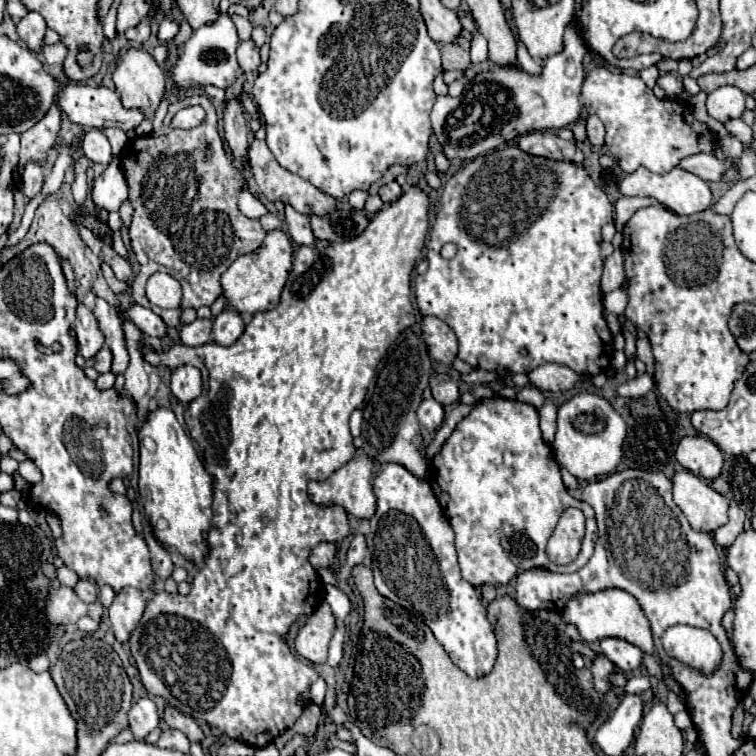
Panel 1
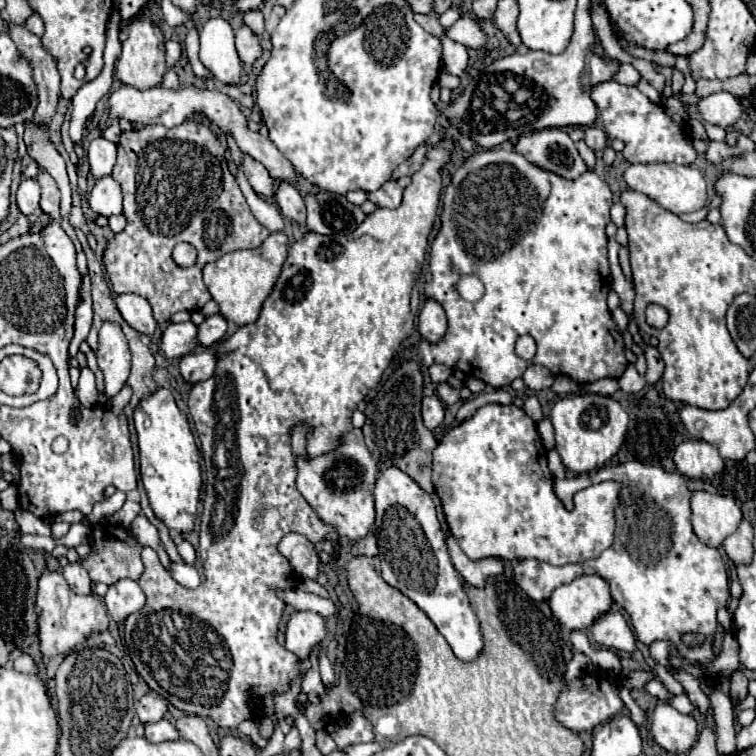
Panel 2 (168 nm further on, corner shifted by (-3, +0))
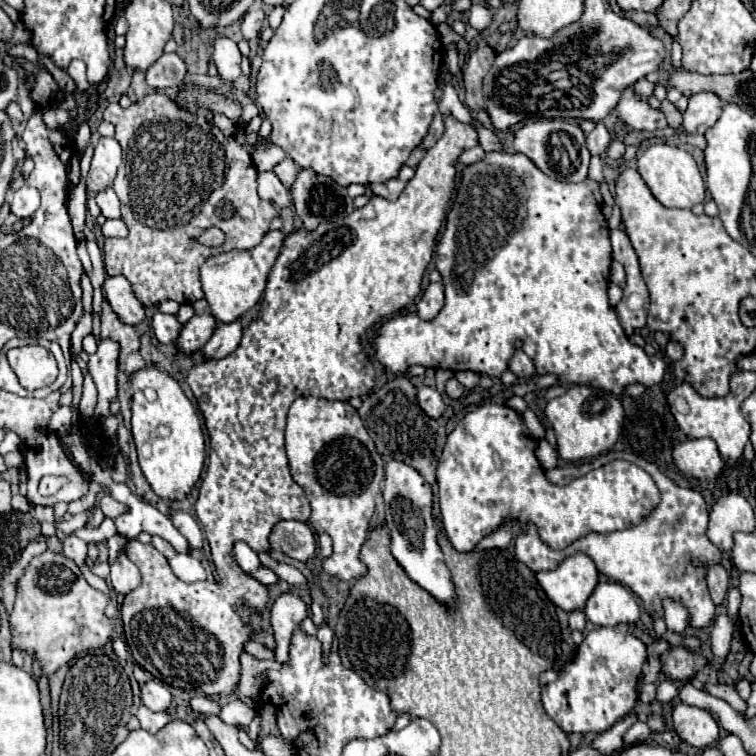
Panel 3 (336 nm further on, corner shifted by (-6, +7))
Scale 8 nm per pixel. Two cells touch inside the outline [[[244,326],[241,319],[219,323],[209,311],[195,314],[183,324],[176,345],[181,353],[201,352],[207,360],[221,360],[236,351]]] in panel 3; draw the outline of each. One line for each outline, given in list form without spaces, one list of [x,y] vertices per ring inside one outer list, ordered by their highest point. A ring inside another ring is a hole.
[[[209,311],[192,316],[188,322],[183,324],[180,336],[178,336],[176,345],[179,351],[197,353],[210,340],[218,324],[216,317]]]
[[[241,319],[230,323],[219,323],[210,340],[198,352],[201,352],[207,360],[226,358],[238,348],[244,326],[245,322]]]

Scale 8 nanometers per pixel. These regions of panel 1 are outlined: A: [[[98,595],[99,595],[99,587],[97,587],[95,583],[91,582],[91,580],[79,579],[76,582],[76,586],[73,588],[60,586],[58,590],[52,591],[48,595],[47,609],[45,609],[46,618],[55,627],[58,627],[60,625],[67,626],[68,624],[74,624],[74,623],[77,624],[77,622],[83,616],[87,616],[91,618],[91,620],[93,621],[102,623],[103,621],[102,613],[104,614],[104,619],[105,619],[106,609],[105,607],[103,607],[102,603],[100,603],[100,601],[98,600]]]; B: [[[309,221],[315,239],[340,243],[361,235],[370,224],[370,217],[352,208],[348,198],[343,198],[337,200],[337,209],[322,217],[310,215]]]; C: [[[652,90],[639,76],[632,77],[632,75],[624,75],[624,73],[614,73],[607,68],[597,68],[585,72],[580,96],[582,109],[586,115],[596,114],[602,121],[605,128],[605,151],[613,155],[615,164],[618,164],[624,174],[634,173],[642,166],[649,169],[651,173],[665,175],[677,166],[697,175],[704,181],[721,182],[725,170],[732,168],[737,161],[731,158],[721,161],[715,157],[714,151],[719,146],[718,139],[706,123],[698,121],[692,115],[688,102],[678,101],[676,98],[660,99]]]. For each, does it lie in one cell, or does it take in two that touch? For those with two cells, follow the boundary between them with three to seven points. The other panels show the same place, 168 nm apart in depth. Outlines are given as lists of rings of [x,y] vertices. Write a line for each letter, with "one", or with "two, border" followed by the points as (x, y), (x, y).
A: two, border (73, 587), (76, 595), (81, 600), (85, 602), (97, 600)
B: one
C: two, border (713, 155), (706, 152), (695, 152), (684, 156), (677, 165)

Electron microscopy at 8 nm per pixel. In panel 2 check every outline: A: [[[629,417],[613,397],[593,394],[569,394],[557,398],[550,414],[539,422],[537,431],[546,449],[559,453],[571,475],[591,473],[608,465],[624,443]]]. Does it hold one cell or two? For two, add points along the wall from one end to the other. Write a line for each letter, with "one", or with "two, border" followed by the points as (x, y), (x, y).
A: two, border (548, 417), (553, 429), (555, 447)

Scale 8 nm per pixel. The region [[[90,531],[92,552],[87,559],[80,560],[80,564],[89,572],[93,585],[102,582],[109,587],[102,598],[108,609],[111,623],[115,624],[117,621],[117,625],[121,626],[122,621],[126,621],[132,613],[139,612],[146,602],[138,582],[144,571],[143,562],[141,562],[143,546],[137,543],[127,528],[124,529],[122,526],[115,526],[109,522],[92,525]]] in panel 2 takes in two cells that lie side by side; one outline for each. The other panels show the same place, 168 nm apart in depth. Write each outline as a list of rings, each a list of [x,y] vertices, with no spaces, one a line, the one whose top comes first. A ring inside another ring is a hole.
[[[106,522],[92,525],[90,531],[92,533],[92,541],[90,542],[92,552],[87,559],[80,560],[80,564],[89,572],[92,584],[102,582],[109,586],[123,578],[138,581],[144,571],[143,562],[141,562],[143,546],[137,543],[129,530]]]
[[[123,578],[108,587],[102,598],[113,624],[117,621],[117,625],[121,626],[122,621],[126,621],[132,613],[139,612],[145,605],[146,598],[138,581]]]

